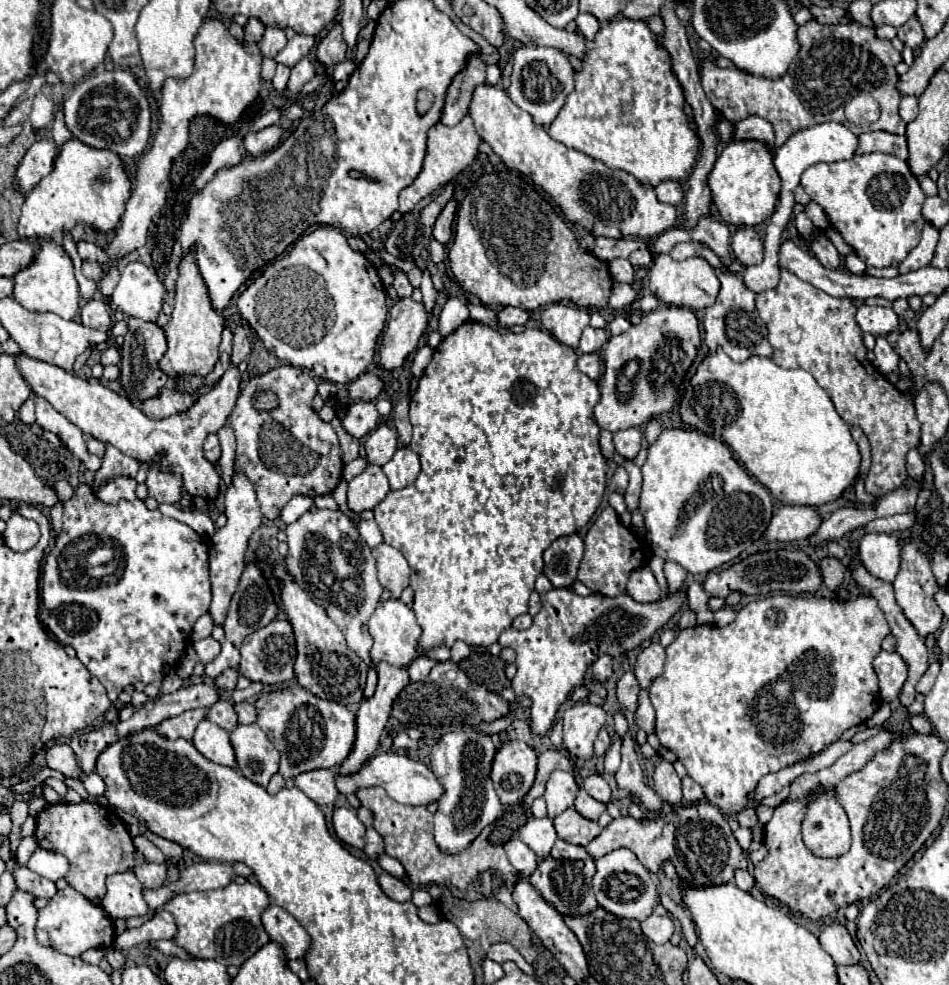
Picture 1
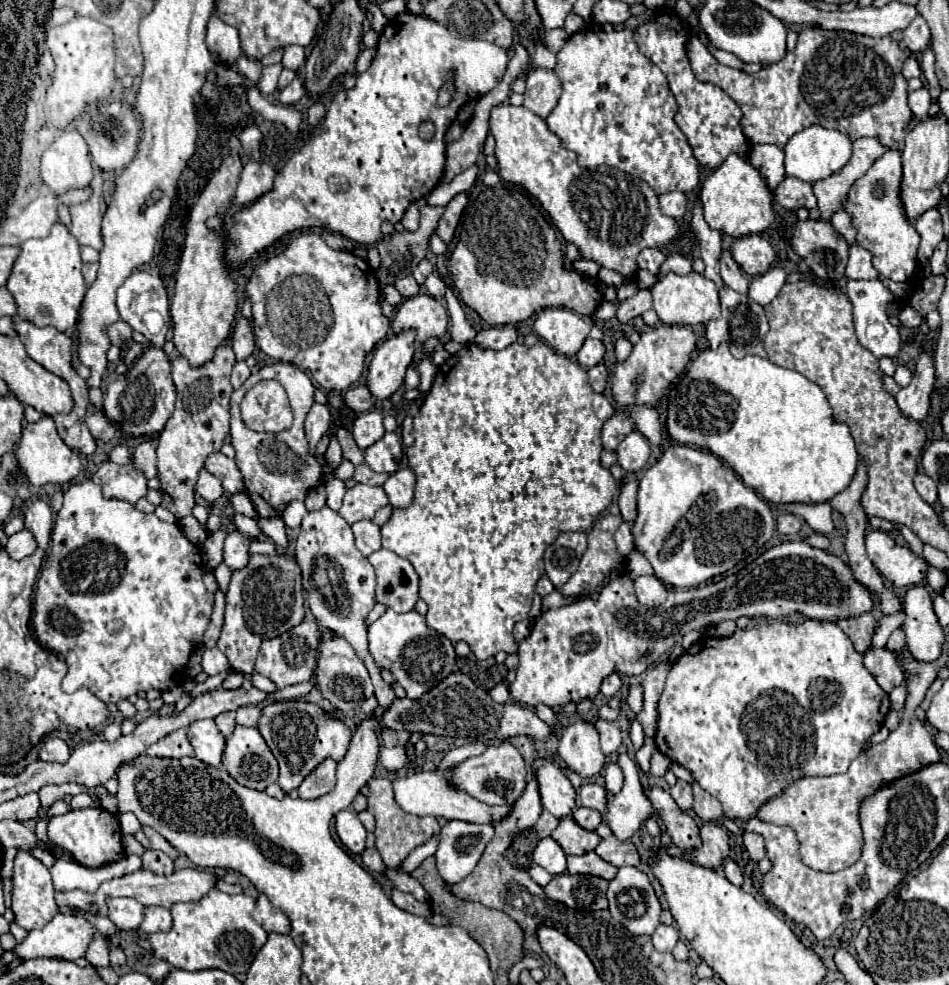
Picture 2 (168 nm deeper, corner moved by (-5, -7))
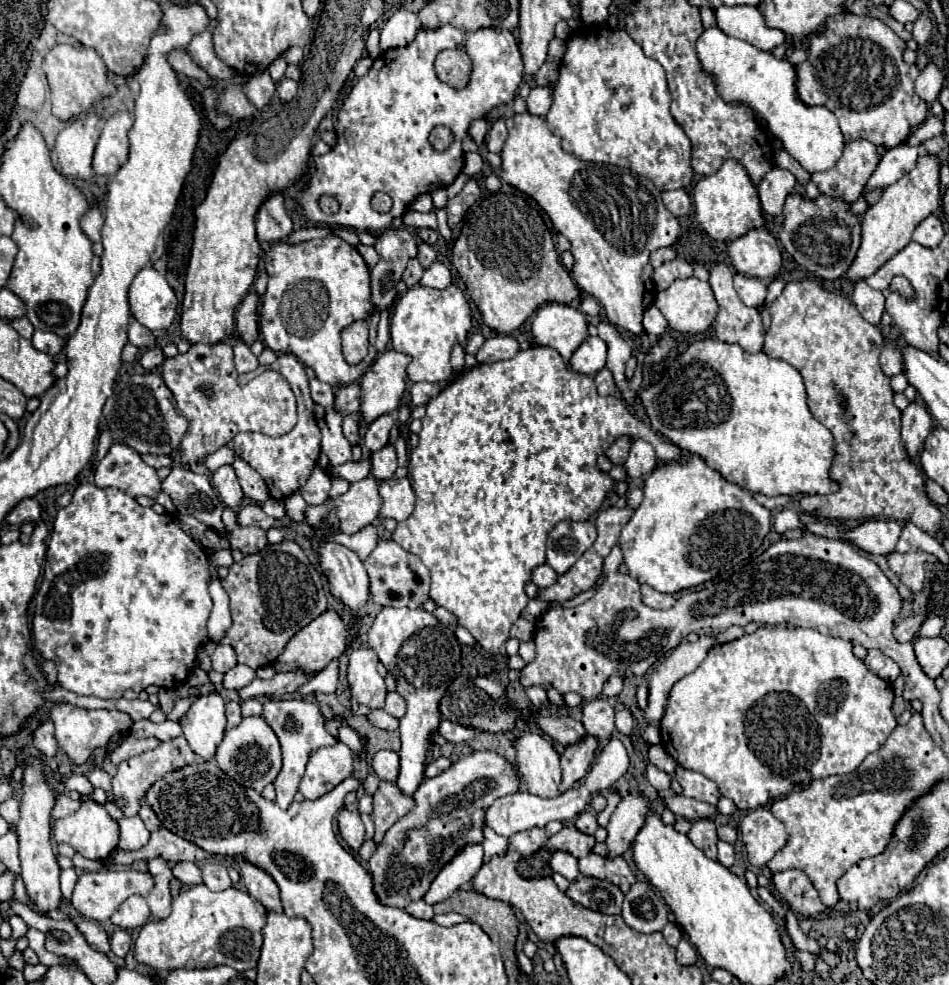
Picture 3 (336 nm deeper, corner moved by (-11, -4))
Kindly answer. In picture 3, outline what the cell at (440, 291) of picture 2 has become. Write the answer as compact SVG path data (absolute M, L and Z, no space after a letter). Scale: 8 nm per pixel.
M437 260L431 268L425 270L425 274L421 278L421 284L427 286L427 288L443 290L443 288L447 288L451 284L451 272L441 260Z

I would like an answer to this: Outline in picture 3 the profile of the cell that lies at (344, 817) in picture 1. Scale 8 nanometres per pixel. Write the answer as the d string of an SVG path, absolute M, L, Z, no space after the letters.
M343 808L343 810L339 812L337 822L339 822L339 834L341 834L341 838L349 844L351 850L357 852L357 850L361 848L363 840L365 840L365 826L363 826L363 822L361 822L359 812L357 812L357 810L347 810L347 808Z

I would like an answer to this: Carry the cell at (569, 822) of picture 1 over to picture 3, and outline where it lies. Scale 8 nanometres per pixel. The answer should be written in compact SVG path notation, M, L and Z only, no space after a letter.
M563 826L563 830L551 836L547 842L549 850L563 850L573 854L575 858L587 856L593 850L593 846L595 846L595 838L579 832L575 826Z

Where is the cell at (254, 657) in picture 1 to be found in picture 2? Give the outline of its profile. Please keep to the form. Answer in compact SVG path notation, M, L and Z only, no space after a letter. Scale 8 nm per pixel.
M305 619L301 625L293 627L291 631L269 639L261 645L257 663L255 663L255 671L269 677L277 687L287 687L287 685L297 685L297 683L305 683L311 681L315 675L315 667L317 667L317 647L321 643L321 635L323 631L319 629L319 625L315 621Z

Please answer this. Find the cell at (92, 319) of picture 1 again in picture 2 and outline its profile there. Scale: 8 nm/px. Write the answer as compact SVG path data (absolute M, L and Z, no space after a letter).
M117 321L117 323L109 325L107 333L109 333L111 345L121 347L121 345L125 345L125 343L129 343L129 341L131 341L131 333L133 333L133 329L131 329L125 321Z

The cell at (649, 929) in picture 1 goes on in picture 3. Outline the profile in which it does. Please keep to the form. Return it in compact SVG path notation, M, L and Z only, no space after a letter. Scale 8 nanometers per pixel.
M669 922L665 928L663 928L663 936L667 940L669 946L677 946L677 942L683 938L683 930L681 926L677 926L675 922Z

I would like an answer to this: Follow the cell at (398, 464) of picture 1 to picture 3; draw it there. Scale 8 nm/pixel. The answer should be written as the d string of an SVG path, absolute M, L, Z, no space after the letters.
M389 478L379 484L383 508L379 518L395 518L397 522L407 520L415 508L415 494L409 478Z

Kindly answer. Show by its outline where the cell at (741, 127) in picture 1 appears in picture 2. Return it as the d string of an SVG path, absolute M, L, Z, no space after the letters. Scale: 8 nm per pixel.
M753 145L749 163L759 171L761 179L765 181L769 191L775 193L777 185L785 179L783 151L777 145Z

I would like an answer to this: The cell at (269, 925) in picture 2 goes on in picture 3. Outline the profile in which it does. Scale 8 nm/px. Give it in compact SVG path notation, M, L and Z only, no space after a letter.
M239 862L239 872L247 892L255 900L259 900L267 912L277 912L277 914L283 912L283 906L279 900L279 888L267 872L263 872L261 868L255 868L249 862Z

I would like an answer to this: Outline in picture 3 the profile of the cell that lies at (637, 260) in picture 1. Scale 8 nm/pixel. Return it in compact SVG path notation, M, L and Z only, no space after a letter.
M659 248L655 252L651 252L651 264L657 268L661 266L663 262L669 262L675 258L675 250L673 248Z

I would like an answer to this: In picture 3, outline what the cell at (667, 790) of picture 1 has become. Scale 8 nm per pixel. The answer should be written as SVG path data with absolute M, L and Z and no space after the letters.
M677 766L675 778L683 786L683 796L689 796L689 798L695 798L695 800L707 802L707 804L717 804L717 800L721 796L717 790L717 784L707 780L703 774Z

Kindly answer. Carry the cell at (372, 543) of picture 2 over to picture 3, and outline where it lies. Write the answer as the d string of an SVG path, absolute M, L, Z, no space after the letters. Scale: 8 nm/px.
M369 524L369 526L361 528L359 532L351 534L351 536L347 536L347 534L337 534L335 540L339 540L341 544L347 544L349 548L355 548L355 552L359 554L359 558L365 560L365 558L371 554L371 550L377 546L379 534L377 534L377 528L375 528L373 524Z

